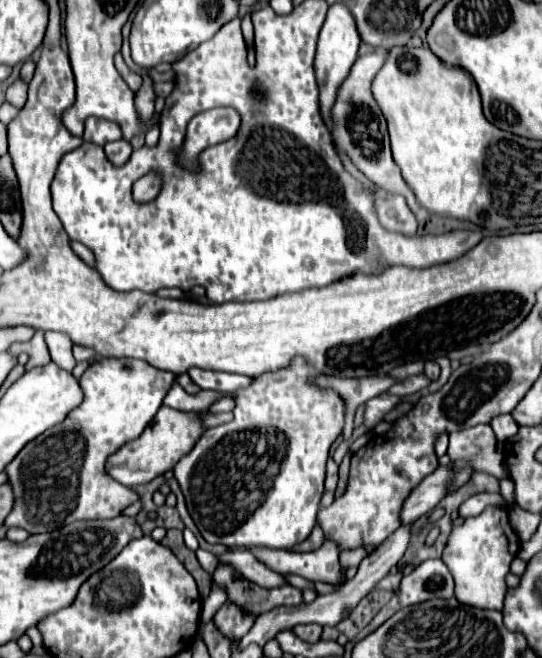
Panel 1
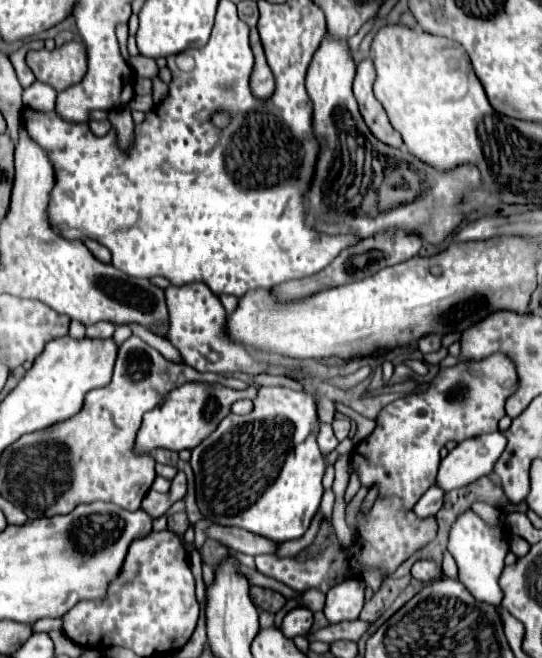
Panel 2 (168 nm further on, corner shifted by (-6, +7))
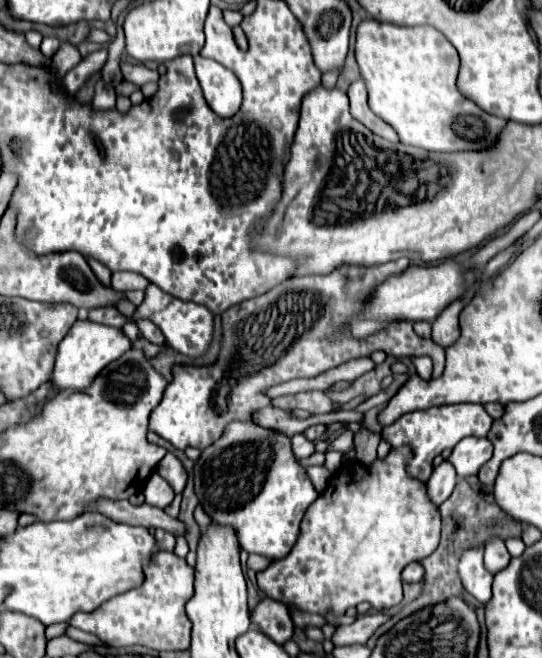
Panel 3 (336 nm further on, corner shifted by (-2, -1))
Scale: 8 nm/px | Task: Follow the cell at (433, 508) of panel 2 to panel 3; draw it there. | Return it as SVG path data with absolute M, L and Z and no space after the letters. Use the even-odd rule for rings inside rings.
M445 460L441 466L437 466L433 470L431 478L427 480L427 496L429 496L429 500L435 506L439 506L441 502L445 502L451 496L455 484L457 484L457 476L455 476L453 468L449 468L449 462Z

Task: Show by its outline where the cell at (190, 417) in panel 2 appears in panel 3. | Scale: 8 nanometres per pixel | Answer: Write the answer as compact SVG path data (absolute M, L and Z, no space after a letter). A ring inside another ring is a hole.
M399 258L387 264L375 264L375 266L351 266L341 264L329 274L311 274L311 276L295 276L289 278L285 284L255 296L253 300L245 300L221 314L223 322L223 348L221 358L215 366L209 368L173 368L173 382L165 388L163 400L159 406L151 412L149 418L149 430L159 434L161 438L169 440L177 450L185 448L199 448L205 450L217 436L221 436L223 428L231 420L249 420L249 414L253 410L259 410L263 406L269 406L271 400L263 396L265 388L271 388L275 384L293 380L293 378L315 378L331 368L337 368L349 360L355 358L369 358L373 352L381 350L387 356L395 358L411 358L411 356L431 356L435 362L435 376L441 376L445 366L445 352L439 348L433 340L419 338L413 332L411 324L397 324L397 328L389 328L389 332L379 332L377 336L369 336L369 340L341 340L341 344L325 344L325 332L329 332L329 324L333 320L339 320L345 316L345 312L353 312L365 296L373 290L375 284L385 280L391 274L403 272L409 266L407 258Z

